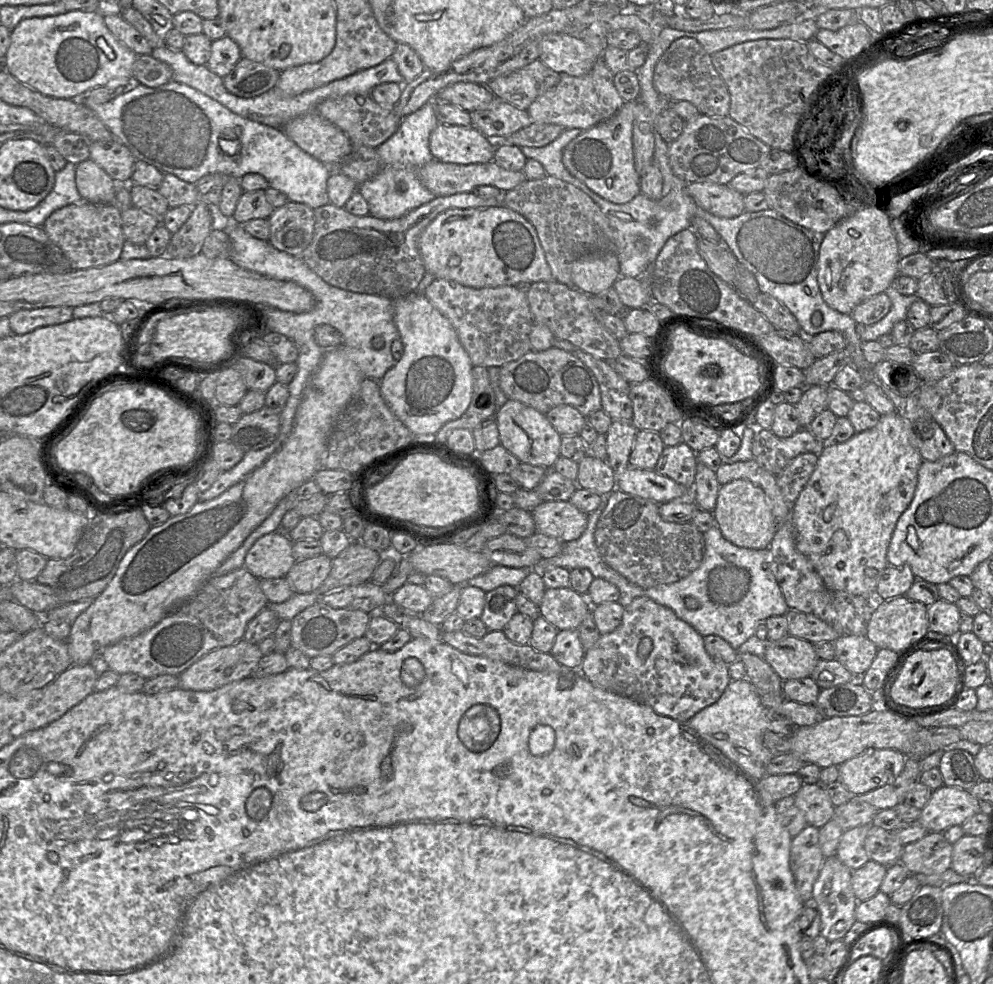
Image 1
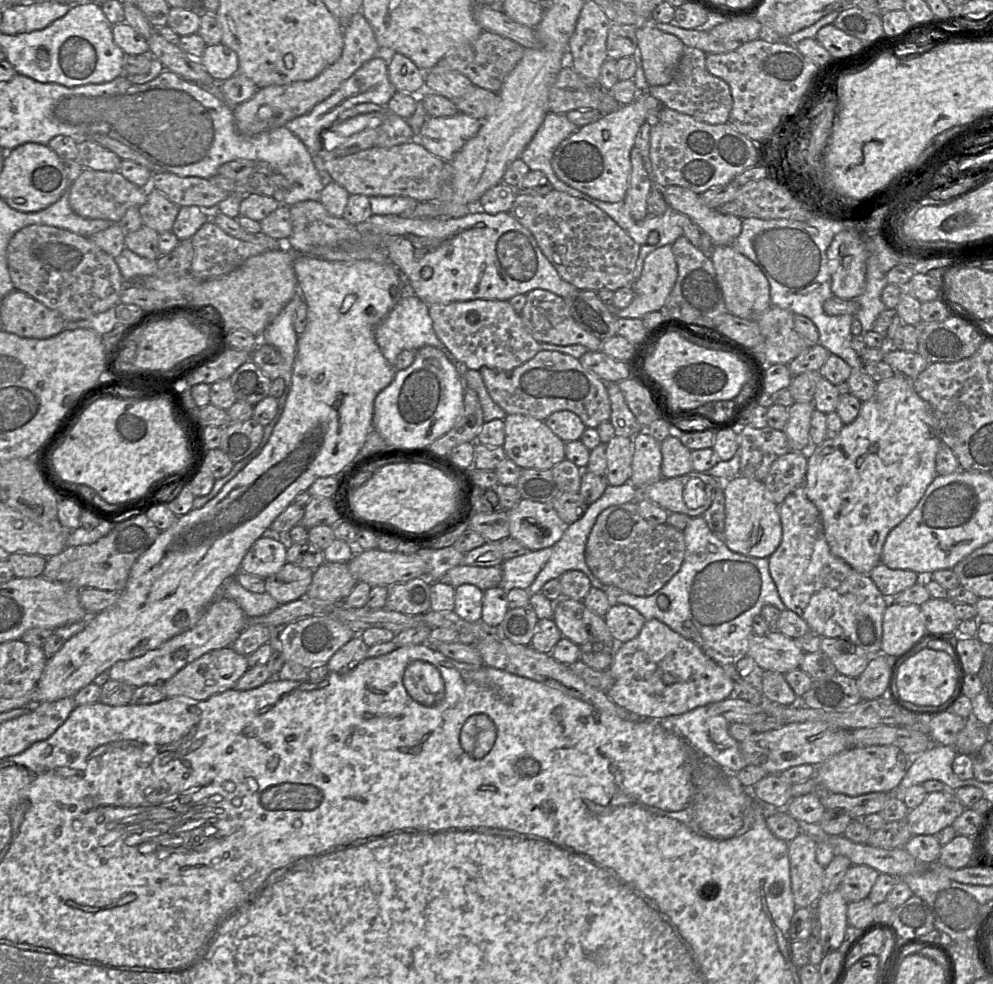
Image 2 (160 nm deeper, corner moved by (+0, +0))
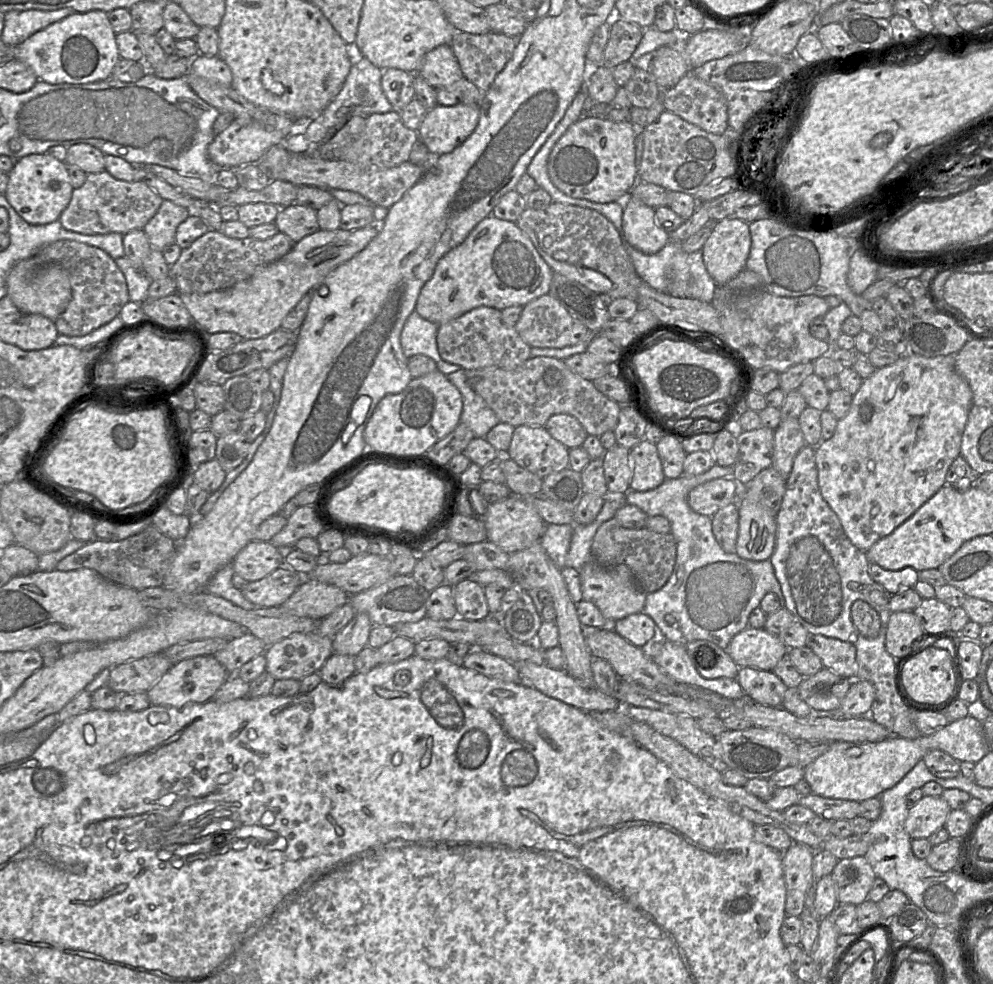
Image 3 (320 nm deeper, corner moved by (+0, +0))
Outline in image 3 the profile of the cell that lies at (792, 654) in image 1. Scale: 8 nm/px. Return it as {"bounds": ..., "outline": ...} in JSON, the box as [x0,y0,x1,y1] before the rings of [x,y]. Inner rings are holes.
{"bounds":[725,626,788,671],"outline":[[[748,626],[731,639],[725,651],[738,667],[772,671],[788,648],[777,635]]]}

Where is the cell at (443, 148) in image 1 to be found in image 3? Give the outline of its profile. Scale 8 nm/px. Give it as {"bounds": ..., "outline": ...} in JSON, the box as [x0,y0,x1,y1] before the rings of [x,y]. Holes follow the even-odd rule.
{"bounds":[418,105,480,157],"outline":[[[436,105],[425,114],[418,135],[433,157],[450,153],[475,130],[480,116],[479,105]]]}

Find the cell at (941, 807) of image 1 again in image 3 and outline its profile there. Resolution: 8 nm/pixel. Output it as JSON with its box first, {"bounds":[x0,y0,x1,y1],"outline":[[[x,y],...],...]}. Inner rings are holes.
{"bounds":[905,796,951,839],"outline":[[[925,796],[908,808],[905,830],[911,839],[928,839],[934,832],[944,827],[951,811],[942,796]]]}

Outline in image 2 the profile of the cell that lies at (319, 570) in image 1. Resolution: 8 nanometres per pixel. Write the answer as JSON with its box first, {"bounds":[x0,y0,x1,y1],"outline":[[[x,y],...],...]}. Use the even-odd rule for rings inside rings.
{"bounds":[265,563,314,605],"outline":[[[286,563],[277,573],[265,579],[265,590],[280,605],[304,597],[312,583],[314,570]]]}

